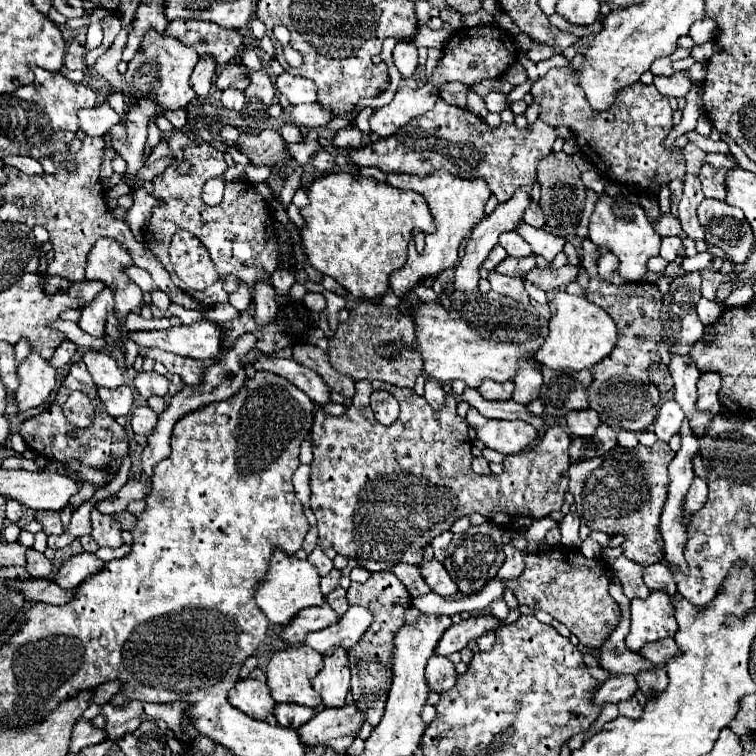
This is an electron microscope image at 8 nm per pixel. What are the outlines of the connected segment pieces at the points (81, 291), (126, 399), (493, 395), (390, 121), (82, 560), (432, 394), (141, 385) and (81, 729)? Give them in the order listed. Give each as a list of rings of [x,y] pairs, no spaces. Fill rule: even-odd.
[[[82,281],[82,283],[72,283],[72,287],[68,289],[68,295],[70,295],[70,297],[80,297],[82,309],[84,309],[86,305],[92,303],[92,299],[94,299],[102,289],[104,289],[104,285],[100,285],[100,283]]]
[[[128,385],[116,387],[116,389],[98,389],[98,397],[106,405],[106,411],[110,417],[128,415],[132,411],[132,391]]]
[[[484,379],[482,385],[478,387],[480,395],[484,399],[492,399],[492,401],[506,401],[506,399],[510,399],[512,397],[512,389],[514,389],[512,381],[496,383],[496,381],[488,381],[488,379]]]
[[[424,85],[420,89],[400,87],[388,105],[372,113],[370,129],[378,133],[382,139],[390,137],[402,125],[406,125],[418,115],[424,115],[424,111],[432,109],[436,99],[438,99],[438,91],[432,85]]]
[[[80,553],[80,555],[74,555],[72,559],[68,559],[60,567],[60,571],[56,575],[56,583],[62,589],[76,589],[88,577],[100,573],[102,569],[104,569],[104,561],[100,561],[96,555],[92,555],[92,553]]]
[[[432,379],[426,381],[426,393],[424,393],[424,397],[430,403],[430,407],[434,407],[434,409],[442,409],[444,407],[446,393],[444,393],[444,389],[442,389],[442,385],[438,381],[432,381]]]
[[[138,373],[136,379],[134,379],[134,387],[138,389],[138,393],[148,399],[152,395],[158,395],[158,397],[164,397],[168,393],[168,379],[164,375],[158,375],[158,373]]]
[[[80,719],[74,725],[70,751],[80,751],[82,747],[88,747],[88,745],[94,745],[94,743],[102,743],[102,741],[106,741],[106,731],[94,727],[92,721],[88,721],[88,719]]]

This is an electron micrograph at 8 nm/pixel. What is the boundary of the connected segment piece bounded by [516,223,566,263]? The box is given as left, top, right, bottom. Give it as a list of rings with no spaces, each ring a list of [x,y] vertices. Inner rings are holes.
[[[528,223],[518,225],[516,231],[532,245],[532,251],[536,255],[542,255],[548,263],[552,263],[552,259],[564,249],[564,243],[566,243],[564,237],[558,237],[558,235],[554,235],[550,231],[544,231],[544,229],[530,227]]]

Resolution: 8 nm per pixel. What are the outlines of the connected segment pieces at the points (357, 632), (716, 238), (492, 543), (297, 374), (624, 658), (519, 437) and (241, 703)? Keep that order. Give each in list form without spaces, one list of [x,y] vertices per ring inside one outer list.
[[[350,607],[334,625],[308,633],[304,639],[304,645],[316,649],[322,655],[332,655],[338,647],[350,649],[360,641],[364,629],[368,629],[368,623],[372,623],[372,615],[364,607]]]
[[[704,199],[698,209],[698,221],[706,231],[708,245],[720,247],[734,263],[748,259],[754,233],[740,209],[726,205],[726,201]]]
[[[482,523],[478,527],[468,527],[464,533],[454,535],[448,549],[444,567],[448,575],[456,581],[458,591],[462,595],[478,593],[490,579],[496,577],[496,571],[504,563],[504,551],[502,551],[502,529],[492,523]]]
[[[260,357],[256,361],[256,371],[272,371],[288,381],[292,381],[298,389],[302,389],[316,405],[330,403],[330,389],[320,381],[320,375],[294,359],[278,359],[278,357]]]
[[[616,577],[610,583],[610,595],[622,609],[622,623],[612,631],[612,637],[608,637],[608,641],[604,641],[604,645],[598,649],[598,667],[608,671],[610,675],[636,675],[638,671],[652,669],[650,661],[646,661],[638,653],[628,651],[624,645],[624,637],[630,631],[630,601],[624,597],[622,585]]]
[[[476,409],[468,411],[468,425],[476,429],[478,439],[502,455],[520,453],[538,439],[538,431],[526,421],[500,421],[486,419]]]
[[[254,669],[248,679],[238,681],[230,689],[228,701],[236,709],[240,709],[242,713],[254,719],[264,719],[266,715],[270,715],[270,709],[276,703],[270,697],[270,689],[266,685],[266,677],[262,669]]]

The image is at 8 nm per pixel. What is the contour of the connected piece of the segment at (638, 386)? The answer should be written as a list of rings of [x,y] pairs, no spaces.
[[[584,239],[582,243],[582,269],[590,277],[590,285],[586,291],[586,299],[594,305],[602,307],[616,323],[618,341],[604,361],[596,363],[592,373],[592,385],[588,387],[588,405],[594,409],[602,423],[610,425],[612,429],[626,429],[626,431],[646,431],[658,413],[660,407],[660,391],[648,379],[648,367],[660,361],[658,343],[660,343],[660,307],[662,307],[662,293],[656,285],[638,281],[626,285],[608,283],[598,275],[598,249],[590,245],[592,241]]]

